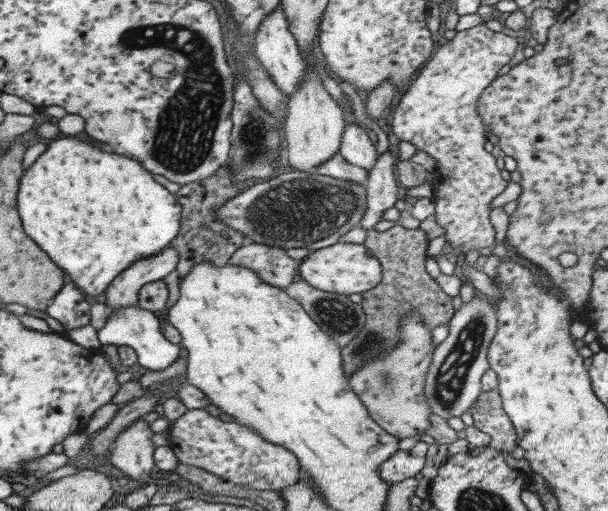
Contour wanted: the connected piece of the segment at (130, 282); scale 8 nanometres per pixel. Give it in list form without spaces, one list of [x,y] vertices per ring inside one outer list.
[[[171,244],[165,245],[165,248],[157,253],[135,260],[115,276],[104,290],[103,303],[107,312],[127,305],[137,305],[139,287],[161,280],[169,272],[176,270],[177,260],[179,260],[179,253]]]

